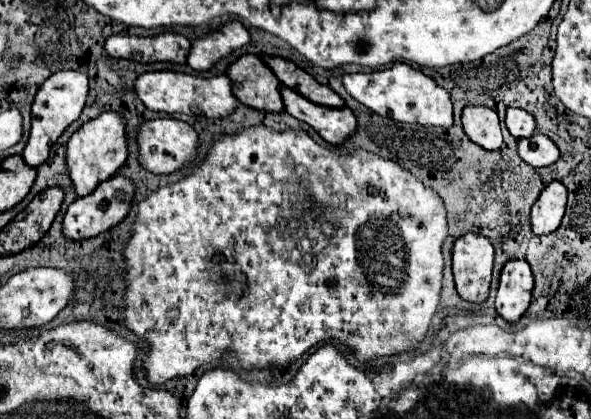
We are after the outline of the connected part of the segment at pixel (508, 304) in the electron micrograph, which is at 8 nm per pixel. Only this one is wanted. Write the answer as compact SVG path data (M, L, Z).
M508 260L500 272L496 312L508 322L518 322L530 304L532 288L530 264L526 260Z

